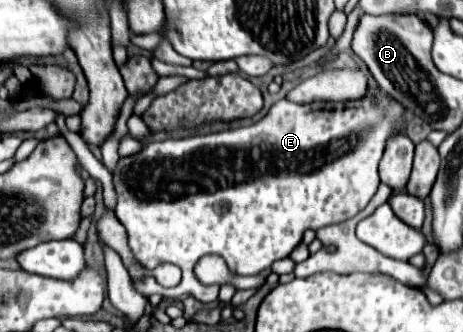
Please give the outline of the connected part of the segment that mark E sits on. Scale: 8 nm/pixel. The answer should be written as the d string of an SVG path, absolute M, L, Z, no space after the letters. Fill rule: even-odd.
M368 91L364 99L346 101L346 103L334 103L334 101L320 103L318 101L318 103L310 103L310 105L298 105L298 103L288 101L288 99L280 99L278 103L272 105L268 115L264 119L256 121L254 125L238 127L238 129L226 129L226 131L208 133L208 135L194 135L194 137L182 137L182 139L172 139L170 137L170 139L164 139L164 141L150 141L150 143L146 143L146 147L142 147L142 151L138 151L130 157L122 157L118 161L118 165L114 167L114 171L112 171L112 181L114 181L114 189L116 189L116 209L114 211L120 219L120 223L128 231L128 245L132 249L132 255L134 255L136 263L140 267L148 269L148 271L152 271L156 265L166 263L166 261L170 261L170 263L174 263L182 269L182 281L180 281L178 287L166 289L166 287L158 285L152 275L146 275L142 279L132 279L134 289L144 297L150 297L154 293L158 293L166 299L180 299L182 295L192 295L202 303L210 303L210 301L216 301L218 287L216 285L210 285L210 287L202 285L198 281L198 277L194 275L194 267L204 255L220 255L226 261L226 265L230 267L232 273L258 275L258 273L270 269L272 261L288 257L292 253L292 249L302 241L302 233L306 229L316 231L324 225L340 223L340 221L346 221L346 219L354 217L358 211L362 211L368 205L368 201L372 199L372 195L376 193L376 189L380 185L378 163L382 159L388 137L392 137L392 133L400 133L404 129L402 113L404 113L404 107L398 105L398 101L394 101L394 99L388 99L388 95L384 95L382 91L376 91L376 93Z

